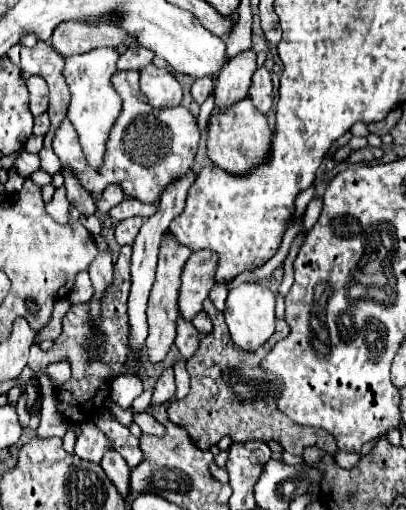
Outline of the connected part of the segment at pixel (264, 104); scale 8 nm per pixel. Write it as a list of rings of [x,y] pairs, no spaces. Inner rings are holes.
[[[260,66],[254,76],[252,76],[252,86],[250,86],[250,98],[254,102],[254,106],[260,110],[260,112],[268,112],[272,108],[272,102],[274,102],[274,86],[272,86],[272,78],[270,78],[270,72]]]

